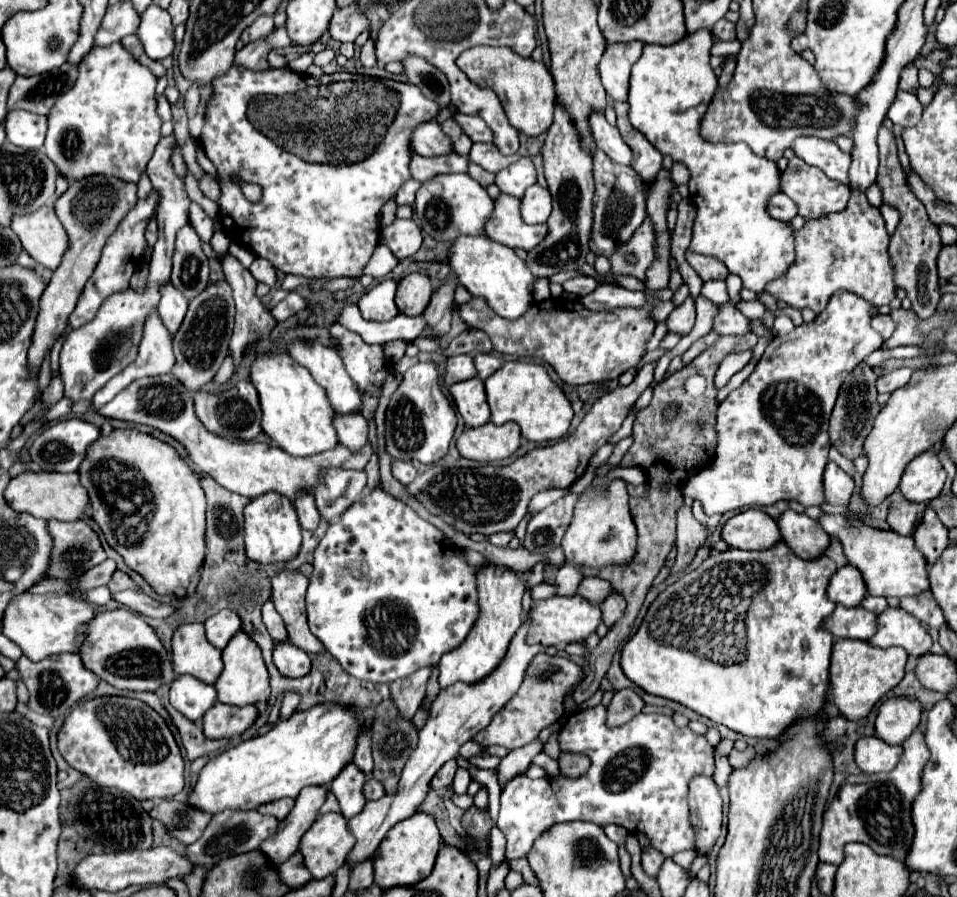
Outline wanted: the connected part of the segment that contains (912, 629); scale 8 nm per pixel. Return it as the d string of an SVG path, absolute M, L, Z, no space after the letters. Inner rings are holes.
M885 608L877 616L877 632L869 640L869 644L879 648L889 646L901 646L907 650L907 654L919 658L929 652L931 648L931 636L921 626L917 618L913 618L909 612L901 608Z

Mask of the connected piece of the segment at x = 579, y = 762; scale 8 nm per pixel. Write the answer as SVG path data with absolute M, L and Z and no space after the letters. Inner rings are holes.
M561 754L559 756L559 768L565 776L581 776L589 768L589 760L585 756L573 756L573 754Z

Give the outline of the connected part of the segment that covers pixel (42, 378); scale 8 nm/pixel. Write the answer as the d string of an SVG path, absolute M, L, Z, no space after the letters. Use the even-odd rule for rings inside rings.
M48 351L45 355L41 370L38 377L39 382L39 390L43 392L44 387L47 387L51 381L51 369L50 369L50 353L51 351Z

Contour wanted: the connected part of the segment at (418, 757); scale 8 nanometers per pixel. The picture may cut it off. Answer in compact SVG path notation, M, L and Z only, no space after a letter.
M525 622L513 636L507 656L497 666L497 672L493 672L491 676L487 676L477 684L453 684L435 698L435 702L431 704L429 720L419 732L419 744L403 768L399 790L395 794L385 794L381 800L367 802L363 812L359 812L349 820L349 832L355 836L355 846L347 856L349 870L353 868L353 864L361 864L361 860L369 860L369 856L375 854L379 842L397 822L415 814L417 806L423 802L425 794L429 792L431 778L437 774L441 764L455 758L459 754L459 748L467 740L471 740L479 730L483 730L491 722L491 718L513 698L513 694L517 694L521 680L525 680L529 662L533 660L533 656L537 656L537 652L541 652L541 646L525 644L527 632L529 632L529 622Z

